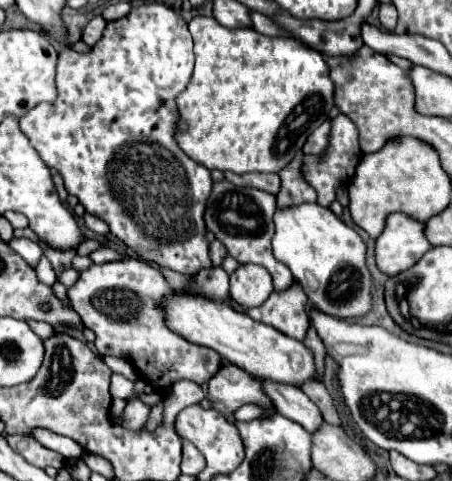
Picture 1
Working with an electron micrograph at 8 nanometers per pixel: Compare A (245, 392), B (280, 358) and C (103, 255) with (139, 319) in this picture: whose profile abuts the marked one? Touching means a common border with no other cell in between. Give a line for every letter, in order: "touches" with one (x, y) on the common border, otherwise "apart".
A: touches (217, 373)
B: touches (182, 335)
C: touches (107, 262)

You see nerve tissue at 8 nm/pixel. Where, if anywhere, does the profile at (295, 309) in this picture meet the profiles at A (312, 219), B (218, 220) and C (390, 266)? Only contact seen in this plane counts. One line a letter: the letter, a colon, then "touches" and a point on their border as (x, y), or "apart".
A: touches (303, 289)
B: touches (285, 288)
C: apart

